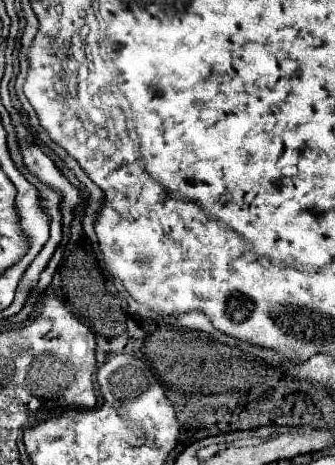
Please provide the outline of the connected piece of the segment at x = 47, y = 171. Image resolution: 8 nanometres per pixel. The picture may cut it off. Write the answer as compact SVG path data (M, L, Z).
M16 130L18 134L18 146L22 152L22 162L26 168L40 178L46 186L50 186L54 192L62 196L60 202L60 214L62 214L62 226L64 226L64 240L68 240L68 226L72 222L72 208L78 204L80 196L78 190L60 174L56 164L36 146L30 144L30 132L28 130Z

